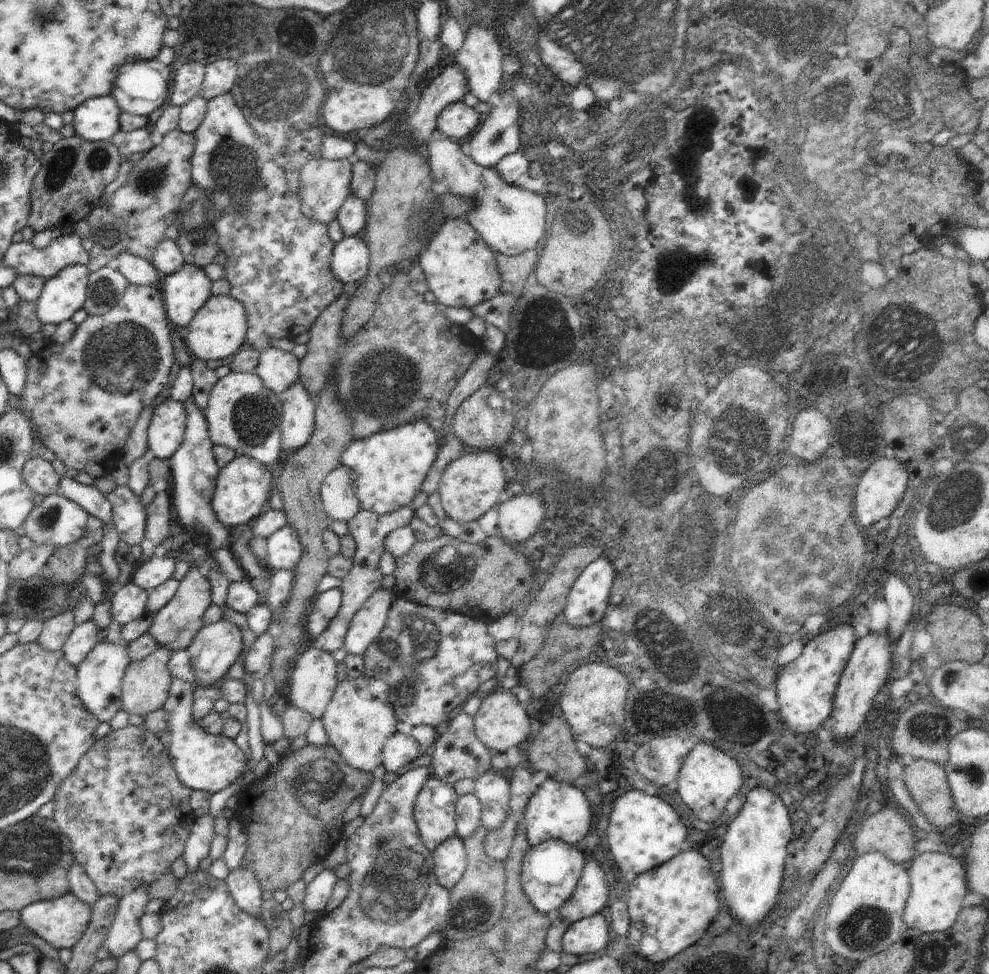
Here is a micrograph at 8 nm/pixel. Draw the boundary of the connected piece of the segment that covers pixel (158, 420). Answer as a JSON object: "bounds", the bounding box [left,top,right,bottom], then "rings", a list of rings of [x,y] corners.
{"bounds":[147,398,186,460],"rings":[[[170,398],[154,410],[147,429],[147,446],[155,458],[169,460],[180,449],[186,420],[184,403]]]}

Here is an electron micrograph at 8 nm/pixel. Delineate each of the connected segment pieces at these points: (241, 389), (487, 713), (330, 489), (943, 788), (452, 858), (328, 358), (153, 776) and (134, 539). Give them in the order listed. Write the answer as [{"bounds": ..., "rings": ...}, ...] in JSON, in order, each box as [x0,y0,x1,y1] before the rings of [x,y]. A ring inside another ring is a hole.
[{"bounds":[203,372,283,466],"rings":[[[230,372],[219,379],[210,392],[208,406],[203,410],[214,446],[223,445],[237,456],[250,456],[264,466],[283,460],[282,412],[279,395],[265,388],[260,376],[246,372]]]},{"bounds":[474,689,531,752],"rings":[[[497,689],[484,698],[478,713],[474,716],[474,729],[478,739],[492,752],[506,752],[512,746],[527,744],[531,726],[525,704],[520,703],[509,691]]]},{"bounds":[320,465,360,523],"rings":[[[343,465],[326,476],[320,497],[323,512],[331,521],[348,523],[360,512],[360,504],[355,496],[355,478],[352,470]]]},{"bounds":[902,759,962,830],"rings":[[[914,759],[904,769],[902,780],[932,826],[945,830],[962,819],[954,806],[944,766],[930,760]]]},{"bounds":[432,836,467,891],"rings":[[[450,836],[432,852],[434,875],[448,891],[458,883],[466,869],[467,855],[461,837]]]},{"bounds":[299,269,482,440],"rings":[[[392,269],[391,276],[392,284],[381,289],[370,320],[356,336],[344,340],[340,348],[338,330],[334,330],[336,306],[324,310],[310,328],[310,340],[306,345],[307,354],[300,362],[299,380],[308,388],[308,394],[319,396],[328,381],[336,380],[336,394],[345,403],[352,418],[353,440],[368,438],[382,433],[382,430],[392,430],[416,420],[426,420],[428,426],[439,435],[446,418],[450,394],[482,350],[481,340],[473,336],[466,325],[451,322],[441,307],[426,302],[412,290],[405,272]],[[388,372],[396,372],[394,376],[398,382],[382,382],[386,380]],[[384,390],[398,390],[404,394],[384,394]]]},{"bounds":[53,725,195,900],"rings":[[[127,725],[120,730],[111,731],[104,738],[100,738],[100,740],[94,742],[92,747],[88,748],[88,751],[80,758],[80,762],[78,762],[74,772],[56,790],[56,795],[53,799],[56,803],[56,812],[54,812],[53,820],[56,822],[58,828],[60,828],[60,831],[68,836],[70,844],[72,844],[74,859],[80,862],[80,864],[84,864],[86,875],[96,886],[99,896],[112,894],[112,896],[116,896],[120,900],[141,885],[152,885],[156,880],[160,879],[160,876],[170,872],[172,864],[183,856],[190,830],[195,822],[194,818],[192,818],[193,812],[188,800],[192,792],[190,788],[180,782],[174,768],[172,768],[172,762],[170,762],[165,741],[156,738],[150,732],[145,732],[142,726]]]},{"bounds":[106,485,147,547],"rings":[[[126,485],[106,494],[106,500],[112,504],[114,529],[120,540],[130,547],[140,545],[145,536],[147,520],[141,498]]]}]

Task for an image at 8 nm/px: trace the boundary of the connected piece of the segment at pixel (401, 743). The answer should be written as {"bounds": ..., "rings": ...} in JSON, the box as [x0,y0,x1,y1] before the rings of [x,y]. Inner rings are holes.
{"bounds":[382,732,426,774],"rings":[[[396,732],[386,740],[382,754],[382,765],[387,773],[397,774],[398,770],[406,768],[414,760],[418,760],[426,754],[426,750],[420,750],[418,742],[412,736],[405,736],[402,732]]]}

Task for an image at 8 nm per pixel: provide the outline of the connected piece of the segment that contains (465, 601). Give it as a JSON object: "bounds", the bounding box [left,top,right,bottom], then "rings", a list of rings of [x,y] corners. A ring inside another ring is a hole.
{"bounds":[400,536,536,624],"rings":[[[490,536],[482,543],[468,545],[452,537],[450,545],[454,547],[454,544],[457,545],[456,549],[461,555],[464,555],[466,550],[470,550],[466,557],[476,561],[475,570],[467,583],[458,590],[449,591],[446,594],[436,594],[436,592],[428,591],[422,581],[419,580],[410,584],[408,590],[400,596],[420,605],[469,615],[474,619],[482,620],[486,624],[496,621],[502,614],[509,612],[513,607],[517,607],[520,602],[528,599],[527,595],[534,582],[533,577],[536,570],[532,568],[531,560],[528,560],[526,556],[520,556],[518,552],[514,552],[504,538]],[[490,556],[514,556],[514,558],[490,558]]]}

